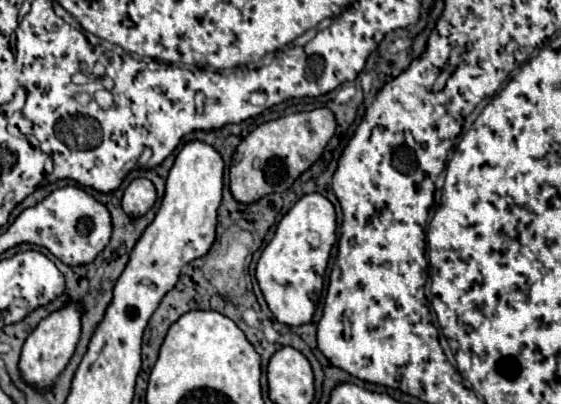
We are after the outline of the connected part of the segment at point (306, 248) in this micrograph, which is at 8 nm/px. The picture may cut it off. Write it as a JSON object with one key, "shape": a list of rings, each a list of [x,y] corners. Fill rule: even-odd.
{"shape":[[[322,194],[302,196],[280,220],[274,238],[264,248],[256,266],[256,280],[278,322],[286,326],[302,326],[312,320],[334,242],[336,214],[332,202]]]}

